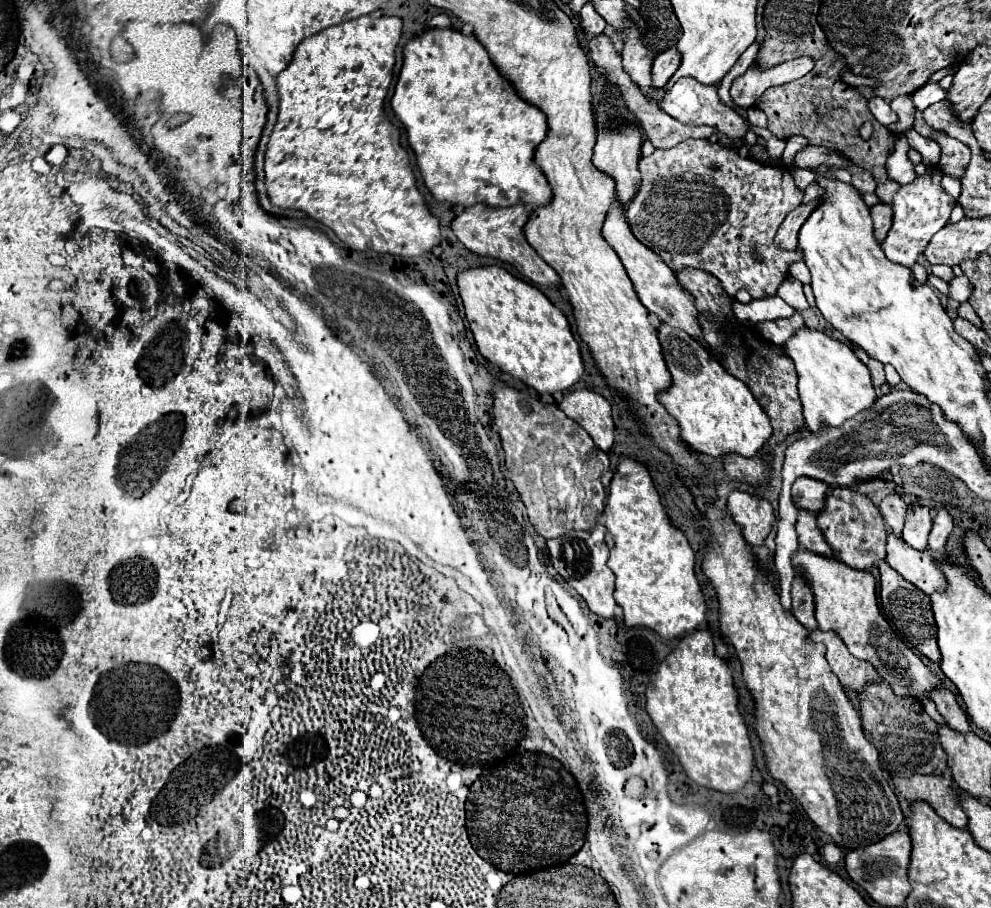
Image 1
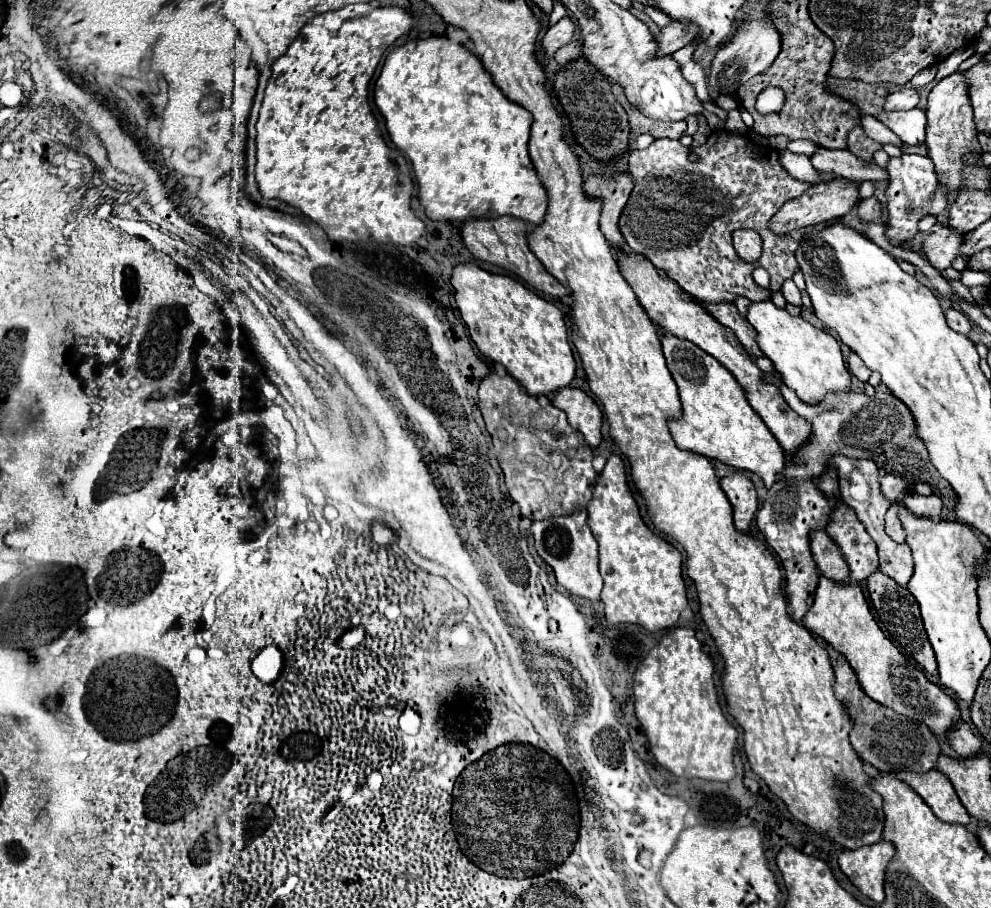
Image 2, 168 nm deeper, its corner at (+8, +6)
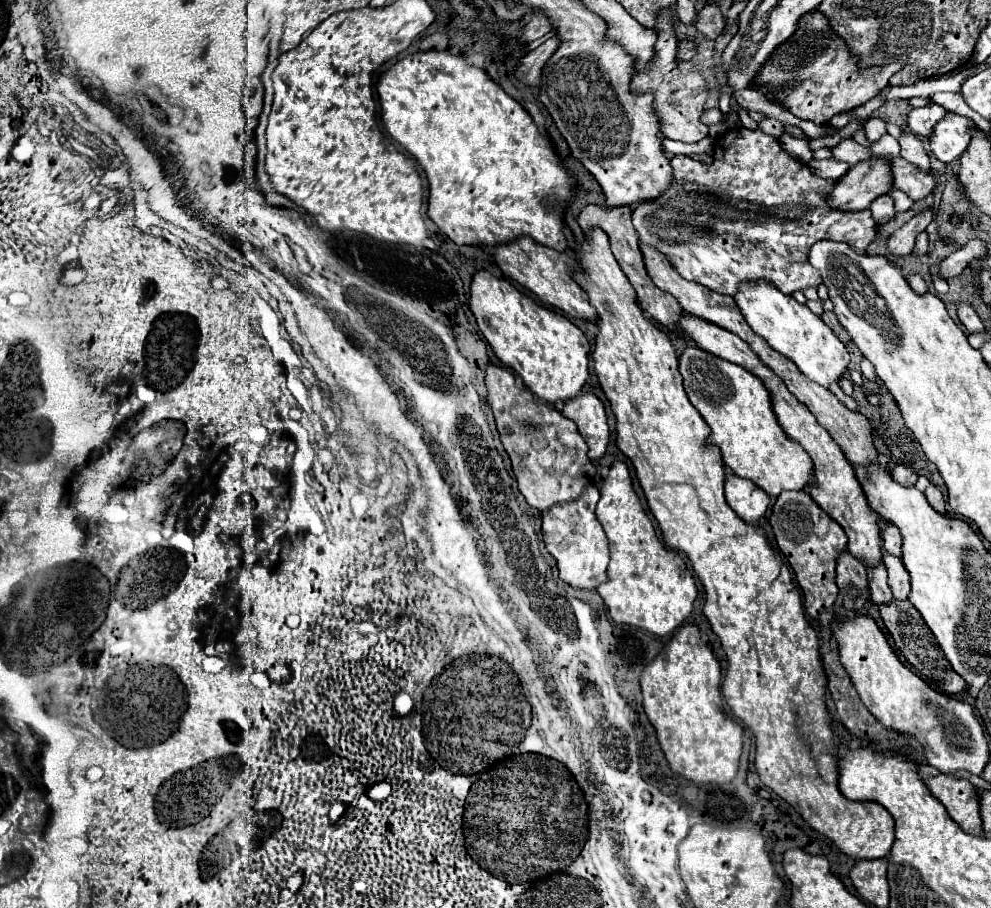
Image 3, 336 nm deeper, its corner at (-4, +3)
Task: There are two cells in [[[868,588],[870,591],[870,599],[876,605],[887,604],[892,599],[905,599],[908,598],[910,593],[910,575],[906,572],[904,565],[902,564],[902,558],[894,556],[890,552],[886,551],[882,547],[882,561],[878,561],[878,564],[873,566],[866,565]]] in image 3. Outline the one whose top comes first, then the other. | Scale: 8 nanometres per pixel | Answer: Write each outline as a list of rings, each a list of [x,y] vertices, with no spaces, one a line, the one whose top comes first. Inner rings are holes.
[[[882,547],[882,562],[888,573],[888,583],[893,593],[893,599],[908,598],[910,593],[910,575],[902,564],[902,558],[894,556]]]
[[[882,561],[873,566],[866,565],[870,599],[876,605],[887,604],[893,599],[893,593],[888,583],[888,573]]]

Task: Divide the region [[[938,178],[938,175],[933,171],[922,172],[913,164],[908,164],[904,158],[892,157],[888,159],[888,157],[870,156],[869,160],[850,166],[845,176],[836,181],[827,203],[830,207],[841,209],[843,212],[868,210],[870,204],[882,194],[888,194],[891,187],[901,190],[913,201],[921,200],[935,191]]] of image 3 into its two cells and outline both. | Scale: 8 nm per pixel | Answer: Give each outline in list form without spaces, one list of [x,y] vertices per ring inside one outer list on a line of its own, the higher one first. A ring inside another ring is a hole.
[[[870,156],[869,160],[850,166],[845,176],[836,181],[827,203],[843,212],[868,210],[891,187],[888,157]]]
[[[892,157],[888,161],[892,176],[892,187],[904,192],[911,200],[921,200],[935,191],[939,177],[933,171],[922,172],[900,157]]]

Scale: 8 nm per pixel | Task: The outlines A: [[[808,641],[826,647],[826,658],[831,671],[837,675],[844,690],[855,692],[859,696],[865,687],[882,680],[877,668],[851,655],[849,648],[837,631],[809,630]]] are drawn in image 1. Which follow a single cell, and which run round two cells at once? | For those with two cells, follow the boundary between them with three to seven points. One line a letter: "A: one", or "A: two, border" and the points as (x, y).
A: one

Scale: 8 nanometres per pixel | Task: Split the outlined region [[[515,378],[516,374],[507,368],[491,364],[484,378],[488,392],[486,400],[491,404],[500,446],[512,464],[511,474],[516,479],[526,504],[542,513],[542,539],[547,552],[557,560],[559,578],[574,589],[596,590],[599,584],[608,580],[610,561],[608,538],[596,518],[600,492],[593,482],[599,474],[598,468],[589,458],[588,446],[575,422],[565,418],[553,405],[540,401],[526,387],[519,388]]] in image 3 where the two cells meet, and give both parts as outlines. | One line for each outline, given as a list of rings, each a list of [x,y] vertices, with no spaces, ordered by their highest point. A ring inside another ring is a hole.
[[[488,366],[484,378],[487,388],[486,400],[492,408],[496,431],[501,441],[501,448],[506,451],[507,459],[512,464],[511,474],[516,479],[519,492],[529,507],[536,508],[540,513],[546,512],[556,504],[569,503],[578,500],[584,493],[585,487],[593,485],[598,468],[588,456],[588,446],[579,433],[577,425],[570,418],[565,418],[562,412],[553,405],[540,401],[529,389],[517,386],[516,374],[507,368]]]
[[[586,486],[584,493],[578,500],[564,504],[556,504],[551,509],[542,513],[542,539],[547,552],[555,558],[558,568],[558,576],[574,589],[596,590],[599,584],[608,580],[608,567],[610,551],[608,538],[601,524],[596,518],[596,506],[600,500],[598,486]]]

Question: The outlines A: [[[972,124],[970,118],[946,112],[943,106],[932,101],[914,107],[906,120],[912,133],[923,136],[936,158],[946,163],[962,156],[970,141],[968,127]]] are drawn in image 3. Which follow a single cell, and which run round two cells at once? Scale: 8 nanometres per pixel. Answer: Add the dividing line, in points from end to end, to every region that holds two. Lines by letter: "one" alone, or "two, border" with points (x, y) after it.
A: two, border (946, 112), (933, 125), (924, 137)

